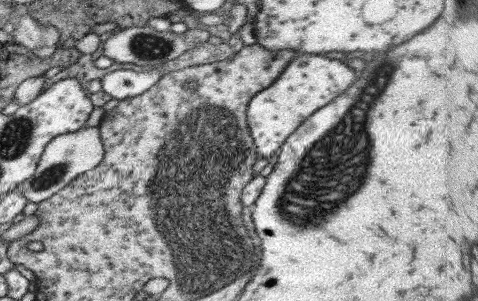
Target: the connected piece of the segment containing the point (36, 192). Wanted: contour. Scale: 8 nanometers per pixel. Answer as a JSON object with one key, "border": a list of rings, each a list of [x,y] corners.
{"border":[[[85,126],[77,132],[65,133],[55,136],[49,144],[46,145],[44,152],[37,163],[35,174],[24,180],[19,189],[28,202],[40,203],[65,188],[77,176],[95,168],[104,158],[104,147],[100,137],[98,126]]]}

